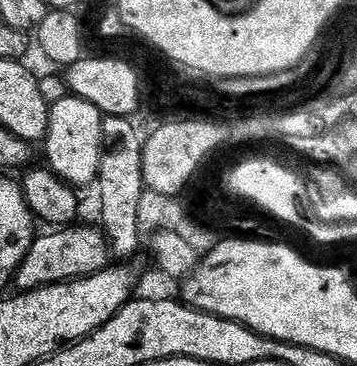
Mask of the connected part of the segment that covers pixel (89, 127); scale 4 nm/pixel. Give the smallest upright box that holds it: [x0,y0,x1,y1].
[45,95,104,187]

